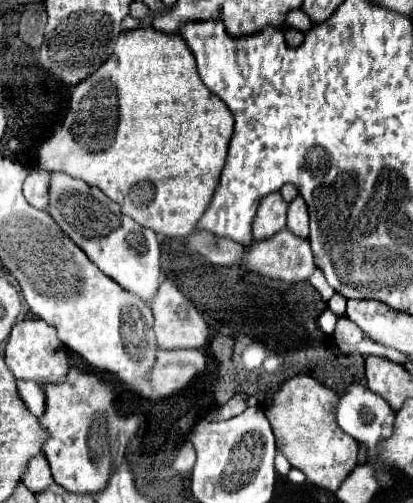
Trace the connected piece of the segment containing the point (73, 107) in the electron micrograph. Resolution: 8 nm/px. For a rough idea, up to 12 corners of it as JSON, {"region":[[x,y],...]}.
{"region":[[139,27],[73,87],[37,167],[183,239],[233,115]]}

